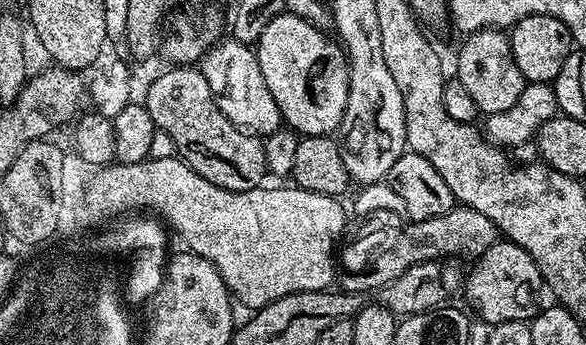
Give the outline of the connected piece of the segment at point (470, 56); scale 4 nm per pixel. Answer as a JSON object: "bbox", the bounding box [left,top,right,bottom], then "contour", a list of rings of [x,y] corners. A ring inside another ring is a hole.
{"bbox":[455,27,527,114],"contour":[[[490,27],[468,34],[462,41],[465,42],[457,53],[455,80],[467,87],[471,99],[475,99],[475,107],[482,114],[507,111],[507,107],[512,107],[515,99],[523,95],[523,87],[527,84],[523,71],[519,71],[519,63],[515,63],[509,33]]]}

